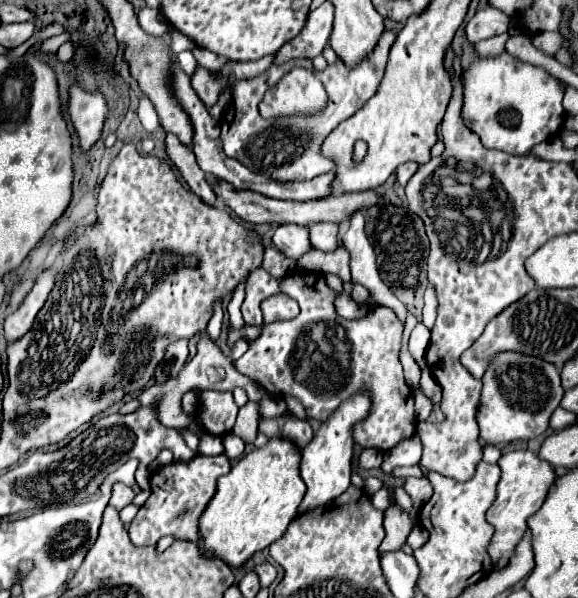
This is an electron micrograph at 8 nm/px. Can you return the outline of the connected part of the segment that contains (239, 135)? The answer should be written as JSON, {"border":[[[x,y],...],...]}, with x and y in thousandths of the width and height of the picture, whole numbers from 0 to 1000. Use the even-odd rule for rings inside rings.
{"border":[[[668,48],[661,55],[657,69],[651,72],[651,82],[644,82],[644,92],[626,99],[623,109],[616,109],[616,112],[599,112],[595,102],[585,95],[578,109],[567,109],[561,119],[547,119],[536,99],[512,99],[512,102],[498,102],[491,109],[471,109],[460,122],[453,122],[439,132],[422,132],[422,135],[401,139],[401,172],[381,199],[381,206],[384,206],[381,232],[388,242],[388,256],[394,263],[412,266],[439,289],[460,289],[464,296],[481,299],[481,303],[526,303],[526,299],[540,299],[547,293],[574,286],[581,276],[554,256],[554,242],[567,229],[567,222],[574,216],[581,216],[581,209],[588,209],[602,196],[609,196],[651,156],[651,149],[661,135],[664,112],[668,112],[671,89],[675,89],[682,65],[685,65],[685,52]],[[505,112],[533,112],[561,139],[561,149],[567,156],[567,176],[561,179],[561,186],[533,192],[533,196],[522,196],[522,192],[474,196],[474,199],[450,196],[446,172],[453,169],[467,139],[478,139]]]}

